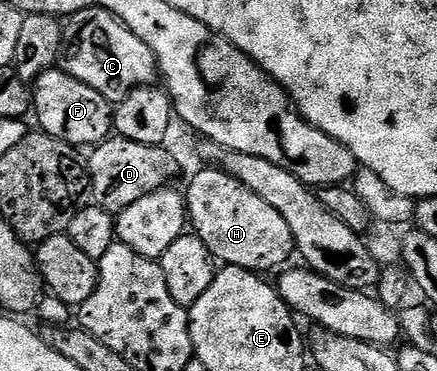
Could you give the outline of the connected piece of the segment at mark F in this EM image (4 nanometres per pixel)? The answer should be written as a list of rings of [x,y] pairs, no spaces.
[[[53,68],[38,75],[31,92],[32,110],[43,133],[77,148],[95,148],[113,133],[113,103],[62,68]]]

